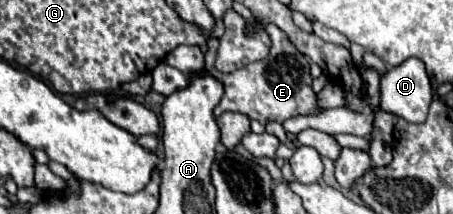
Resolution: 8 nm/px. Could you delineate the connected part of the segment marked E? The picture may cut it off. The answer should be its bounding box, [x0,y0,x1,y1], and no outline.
[206,24,320,124]

